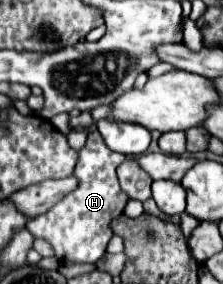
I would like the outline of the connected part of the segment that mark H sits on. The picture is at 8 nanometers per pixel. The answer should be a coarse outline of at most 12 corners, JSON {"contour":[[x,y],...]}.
{"contour":[[97,130],[77,154],[73,192],[27,230],[59,262],[95,264],[129,196],[115,170],[133,158]]}

